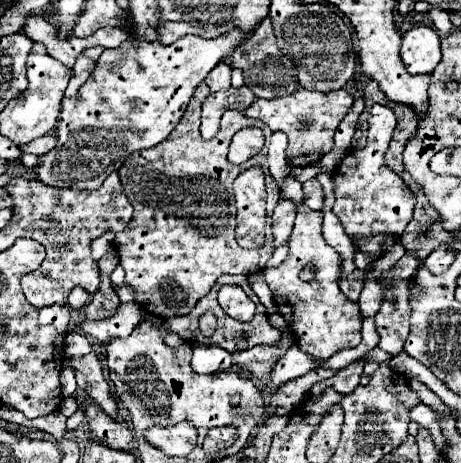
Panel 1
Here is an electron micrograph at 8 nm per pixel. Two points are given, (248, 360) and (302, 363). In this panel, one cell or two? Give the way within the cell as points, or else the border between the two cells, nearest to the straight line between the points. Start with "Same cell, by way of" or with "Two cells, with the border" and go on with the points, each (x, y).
Two cells, with the border (266, 381), (268, 381), (272, 374), (273, 366), (276, 366), (276, 363), (285, 356), (286, 351), (295, 342)

